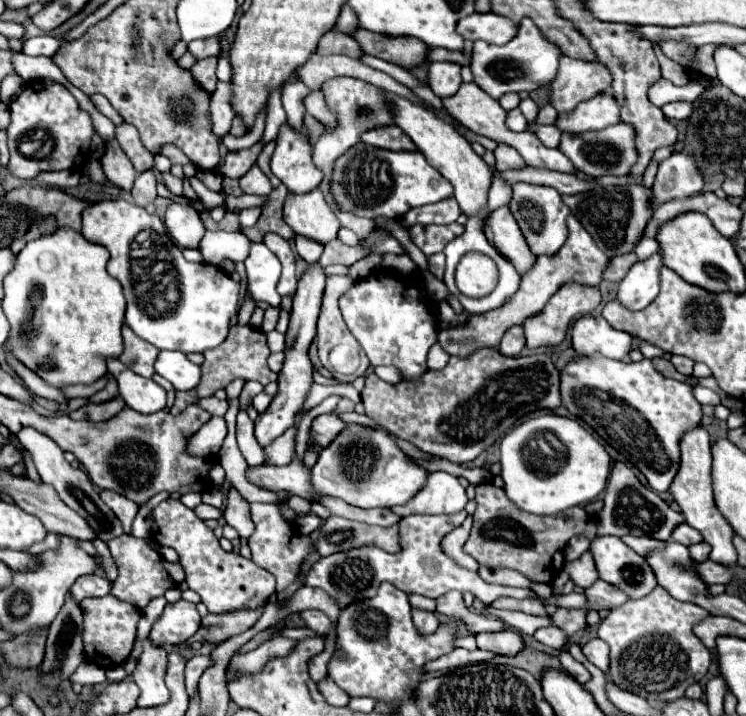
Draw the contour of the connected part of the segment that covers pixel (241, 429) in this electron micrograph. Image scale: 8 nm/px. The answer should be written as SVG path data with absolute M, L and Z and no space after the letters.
M246 411L238 413L236 439L238 439L238 447L240 447L242 455L246 457L248 465L260 465L260 463L264 463L264 451L262 451L262 447L258 445L256 437L254 437L254 423L246 415Z

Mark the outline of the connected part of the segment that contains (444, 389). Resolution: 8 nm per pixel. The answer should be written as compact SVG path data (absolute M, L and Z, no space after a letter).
M478 349L466 359L450 357L448 365L438 371L428 371L420 381L400 381L396 385L382 381L378 375L368 373L364 389L360 391L366 415L392 435L414 443L418 449L444 457L452 463L468 463L502 437L514 419L536 409L560 407L560 373L548 353L530 357L504 357L496 349Z

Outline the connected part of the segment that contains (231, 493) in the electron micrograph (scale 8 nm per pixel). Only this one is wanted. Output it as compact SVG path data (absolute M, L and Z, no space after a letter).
M236 487L228 489L228 501L226 501L226 511L224 519L228 525L232 525L240 537L250 537L252 535L252 519L250 519L250 503L236 491Z

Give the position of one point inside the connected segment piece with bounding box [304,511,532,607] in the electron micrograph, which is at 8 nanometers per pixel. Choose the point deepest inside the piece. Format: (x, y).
(421, 567)

